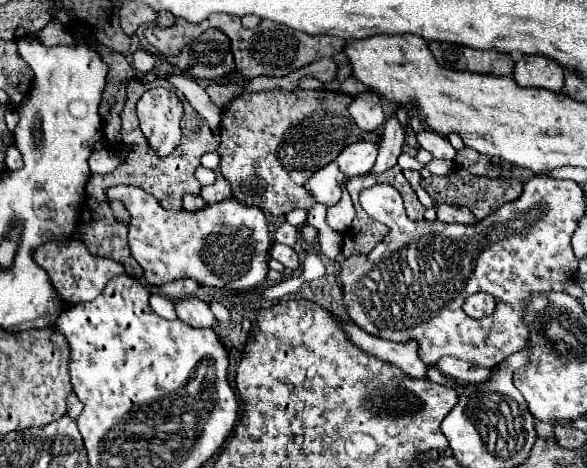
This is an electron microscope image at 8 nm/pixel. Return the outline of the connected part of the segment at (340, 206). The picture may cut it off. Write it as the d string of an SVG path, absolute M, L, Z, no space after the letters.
M344 187L344 189L342 189L342 199L340 199L336 205L328 207L326 223L328 223L328 227L332 227L334 231L344 233L344 231L350 227L352 219L354 219L354 207L352 207L352 201L350 201L350 193L348 193L346 187Z

